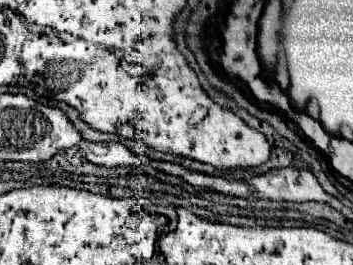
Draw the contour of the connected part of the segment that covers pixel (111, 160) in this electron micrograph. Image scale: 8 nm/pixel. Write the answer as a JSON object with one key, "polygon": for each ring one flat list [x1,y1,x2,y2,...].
{"polygon":[[80,140,80,148,84,150,84,158,96,166,104,166,104,168,118,168,124,164,146,164,150,160,142,160,138,158,130,148,122,146,120,142,110,142,110,144,94,144,94,142,86,142]]}

